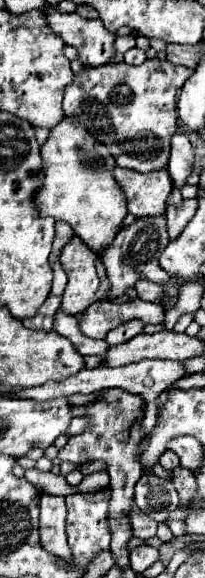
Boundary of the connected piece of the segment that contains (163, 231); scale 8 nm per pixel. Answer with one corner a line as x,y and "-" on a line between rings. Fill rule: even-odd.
155,216
155,218
139,218
131,226
125,226
113,244
101,254
101,260
107,270
107,280
109,280
109,290
107,290
107,300
123,296
129,288
135,286
135,282
147,278
157,284
167,284
171,282
171,274
167,274
159,266
159,254
163,252
163,246
167,246
167,228
165,228
165,216

